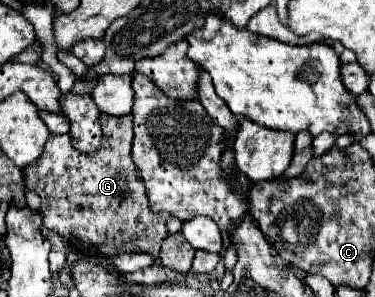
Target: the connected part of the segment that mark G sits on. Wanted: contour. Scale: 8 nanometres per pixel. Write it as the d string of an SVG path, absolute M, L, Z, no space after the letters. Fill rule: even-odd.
M101 114L99 120L103 138L97 152L77 152L69 134L49 136L39 160L23 170L25 184L41 198L43 226L63 236L79 254L99 258L121 252L147 252L157 258L161 242L169 236L165 226L169 214L149 208L145 184L131 160L133 118L131 114Z

